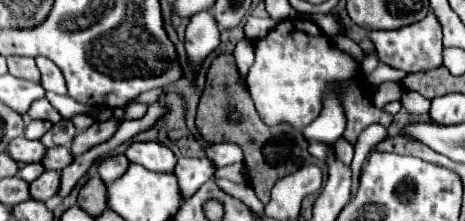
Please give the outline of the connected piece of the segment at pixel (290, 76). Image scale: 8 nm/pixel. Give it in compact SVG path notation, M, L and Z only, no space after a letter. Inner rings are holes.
M289 18L279 22L269 36L255 40L255 62L249 68L246 83L255 108L267 126L285 122L293 128L305 128L321 114L323 96L327 92L335 92L347 118L343 138L355 146L359 134L367 126L381 124L387 128L393 122L391 114L367 102L365 90L355 82L357 76L361 76L357 60L335 48L329 36L325 36L315 22L307 18Z

